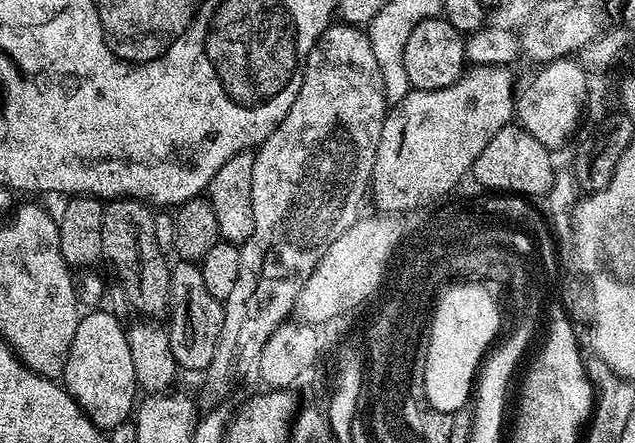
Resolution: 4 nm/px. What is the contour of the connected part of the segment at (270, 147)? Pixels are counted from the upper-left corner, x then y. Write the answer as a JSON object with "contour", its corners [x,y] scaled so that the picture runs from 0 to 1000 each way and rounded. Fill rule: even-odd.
{"contour":[[[540,47],[528,50],[513,63],[498,93],[491,120],[482,131],[482,163],[479,183],[472,192],[472,210],[466,210],[466,228],[460,228],[460,246],[454,246],[454,264],[438,278],[438,289],[414,318],[413,330],[400,341],[400,370],[397,372],[397,490],[400,515],[397,535],[380,551],[378,558],[378,616],[372,632],[372,646],[365,661],[353,677],[350,704],[353,707],[353,734],[346,734],[346,770],[340,770],[340,797],[334,797],[334,815],[321,840],[324,867],[320,869],[318,901],[315,892],[315,919],[320,930],[335,928],[339,919],[351,916],[356,898],[369,883],[369,871],[386,851],[392,837],[402,835],[406,808],[411,806],[411,790],[422,777],[428,752],[446,729],[458,718],[463,682],[479,652],[479,634],[498,607],[501,594],[512,587],[523,544],[529,544],[534,521],[545,519],[546,510],[557,501],[561,479],[557,465],[569,454],[572,436],[581,433],[583,402],[589,395],[589,366],[592,363],[592,327],[598,327],[598,291],[605,291],[611,235],[605,210],[605,174],[598,174],[598,147],[592,147],[592,120],[586,120],[581,77],[569,59],[553,59]]]}

